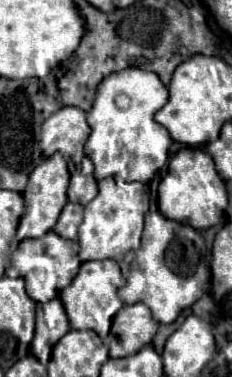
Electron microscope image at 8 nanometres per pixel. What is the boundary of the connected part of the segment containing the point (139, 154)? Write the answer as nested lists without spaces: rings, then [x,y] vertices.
[[[126,68],[126,70],[122,70],[122,72],[110,74],[110,76],[100,84],[98,94],[96,94],[96,98],[94,98],[94,104],[92,104],[92,110],[88,112],[88,124],[90,124],[90,128],[92,128],[92,134],[90,134],[90,138],[88,138],[88,142],[86,142],[86,148],[84,148],[86,156],[94,162],[94,178],[96,178],[96,180],[104,180],[104,178],[108,178],[108,176],[120,176],[122,180],[130,180],[130,182],[132,182],[132,180],[136,180],[136,182],[148,182],[148,180],[152,180],[152,176],[166,164],[166,160],[168,160],[168,148],[170,148],[170,144],[172,144],[170,134],[166,132],[166,128],[162,128],[162,126],[154,120],[154,114],[156,114],[166,102],[168,102],[168,90],[166,90],[166,86],[160,82],[160,78],[158,78],[154,72],[148,72],[148,70]]]

